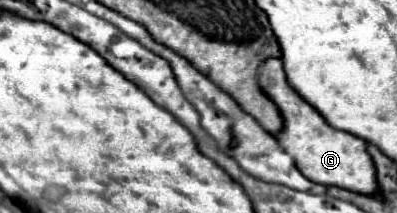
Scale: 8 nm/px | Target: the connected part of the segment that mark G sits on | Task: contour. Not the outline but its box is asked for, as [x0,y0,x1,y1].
[261,59,379,197]

